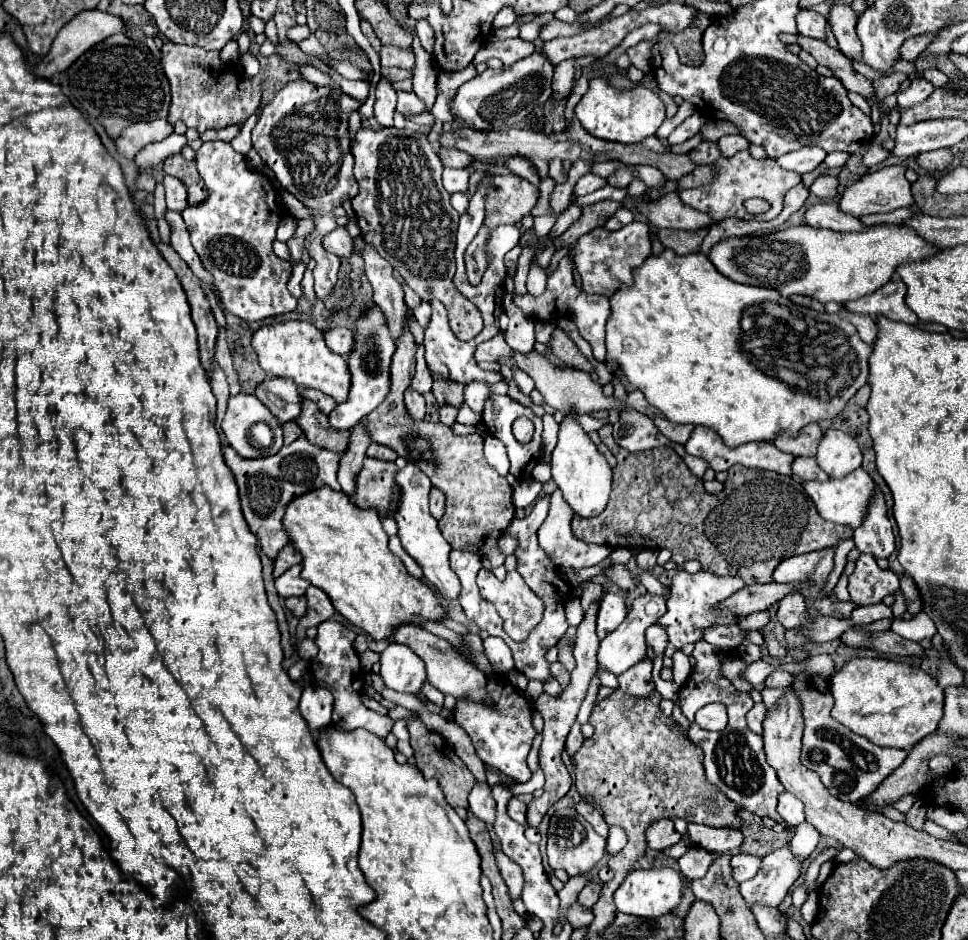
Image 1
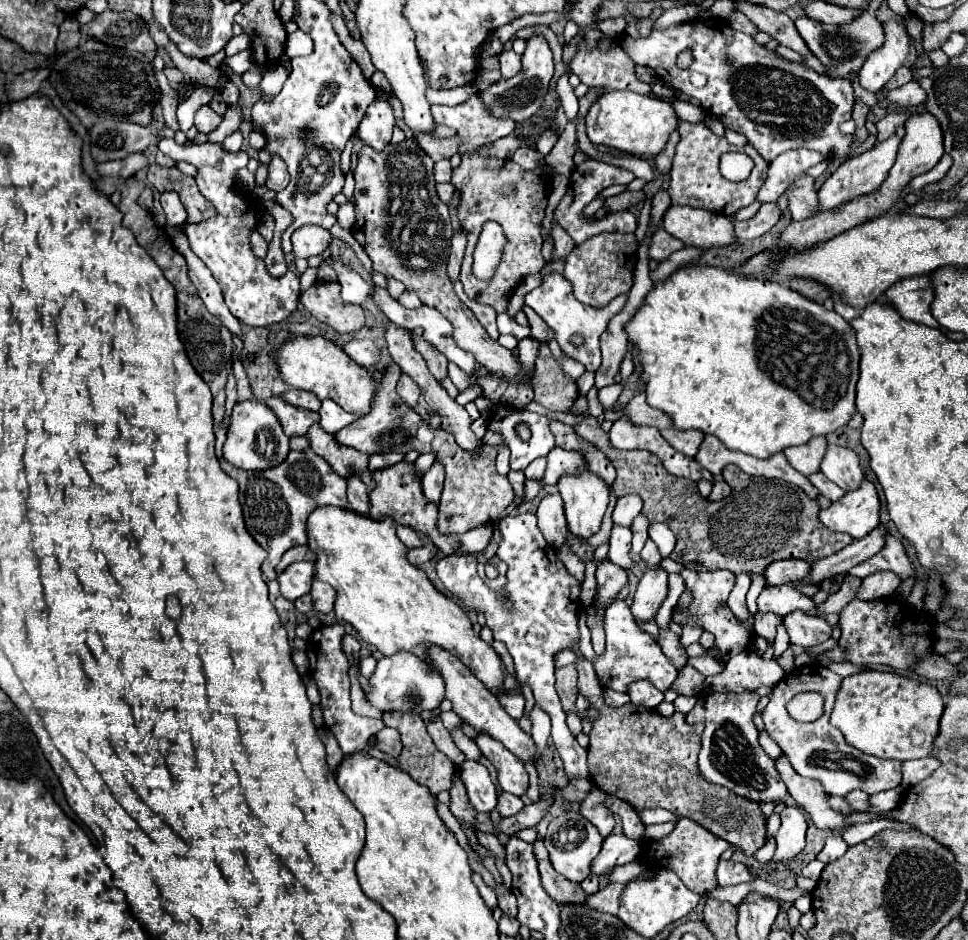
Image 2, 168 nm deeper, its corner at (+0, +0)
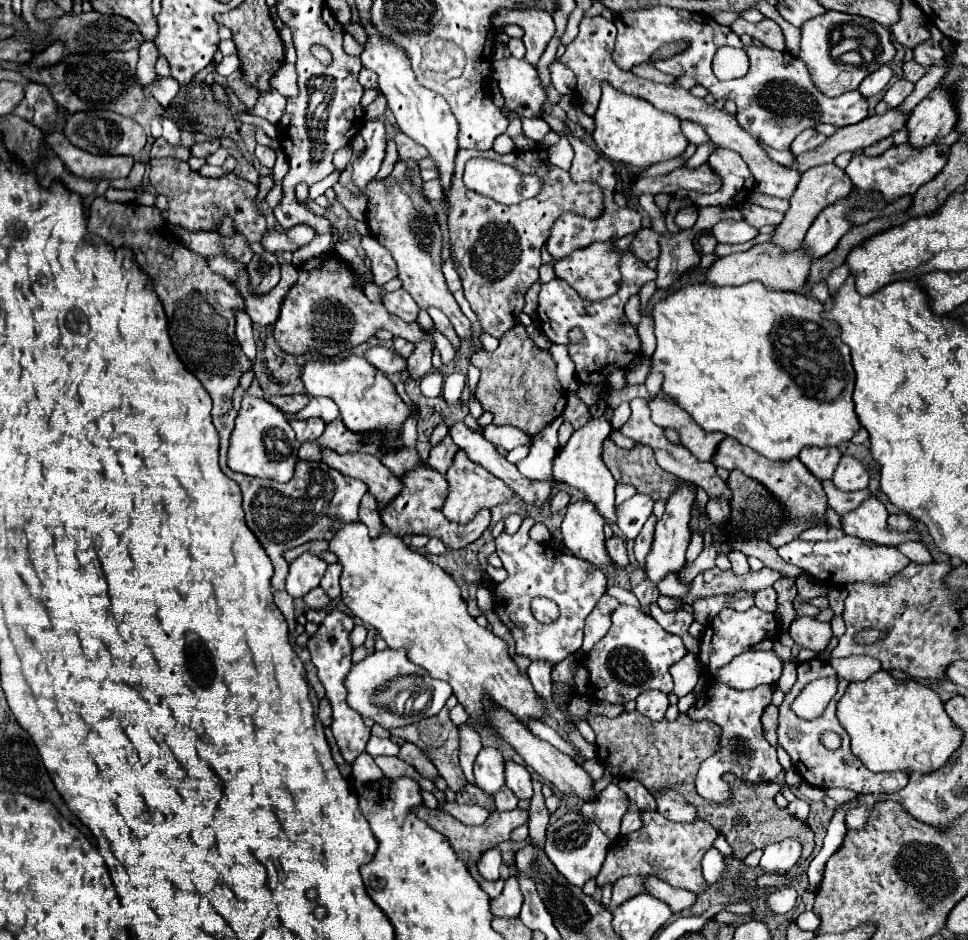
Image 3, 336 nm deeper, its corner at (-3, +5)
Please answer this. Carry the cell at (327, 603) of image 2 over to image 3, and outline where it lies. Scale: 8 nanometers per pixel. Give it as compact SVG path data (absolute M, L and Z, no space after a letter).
M330 564L324 578L320 580L320 588L324 588L324 592L328 594L330 600L338 598L340 596L340 584L338 584L338 578L340 578L340 564Z

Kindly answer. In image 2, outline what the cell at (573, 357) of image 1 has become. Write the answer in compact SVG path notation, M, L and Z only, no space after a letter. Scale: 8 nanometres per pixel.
M543 343L539 347L531 385L535 391L535 401L541 403L549 411L567 413L579 397L575 381L571 377L563 375L557 361L551 357L547 343Z

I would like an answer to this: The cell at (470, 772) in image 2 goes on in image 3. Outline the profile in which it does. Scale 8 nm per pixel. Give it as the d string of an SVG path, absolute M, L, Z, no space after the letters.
M482 748L474 762L476 786L494 796L504 786L504 758L496 748Z

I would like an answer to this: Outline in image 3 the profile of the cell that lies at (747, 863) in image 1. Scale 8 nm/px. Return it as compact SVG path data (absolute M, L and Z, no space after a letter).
M710 848L702 860L702 872L708 884L718 884L720 880L724 880L726 874L726 862L724 862L724 854L718 852L716 848Z

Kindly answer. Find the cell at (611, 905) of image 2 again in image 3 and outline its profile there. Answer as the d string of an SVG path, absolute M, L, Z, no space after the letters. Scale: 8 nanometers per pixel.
M624 876L620 880L616 880L614 890L612 890L612 900L610 900L610 908L616 908L620 904L624 904L626 900L630 900L632 896L646 892L642 878L640 876Z

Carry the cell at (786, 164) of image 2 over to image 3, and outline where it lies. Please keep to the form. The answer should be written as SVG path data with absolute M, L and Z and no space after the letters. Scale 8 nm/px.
M808 130L808 132L802 132L790 146L790 150L794 154L804 154L804 152L810 152L810 150L816 150L818 146L822 146L826 142L826 136L816 132L816 130Z

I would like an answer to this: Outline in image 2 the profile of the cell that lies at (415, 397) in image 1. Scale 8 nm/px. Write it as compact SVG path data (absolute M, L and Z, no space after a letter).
M401 373L399 381L397 381L397 393L401 395L401 399L403 399L407 405L413 407L413 405L417 403L419 395L421 395L421 389L419 389L419 385L417 385L409 375Z

